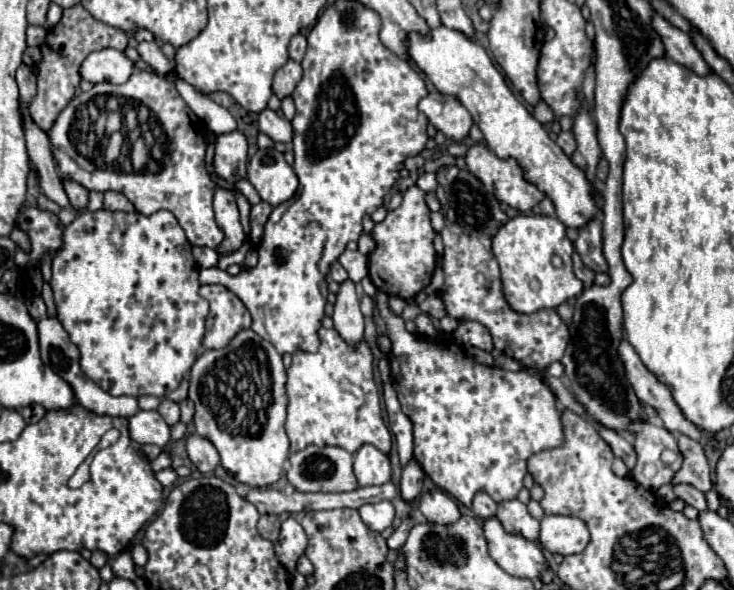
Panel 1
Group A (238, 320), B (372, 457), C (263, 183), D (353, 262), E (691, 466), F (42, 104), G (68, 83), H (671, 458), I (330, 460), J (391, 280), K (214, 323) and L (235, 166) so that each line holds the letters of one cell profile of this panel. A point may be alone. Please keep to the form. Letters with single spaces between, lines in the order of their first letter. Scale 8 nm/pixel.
A K
B
C
D
E
F G
H
I
J
L

